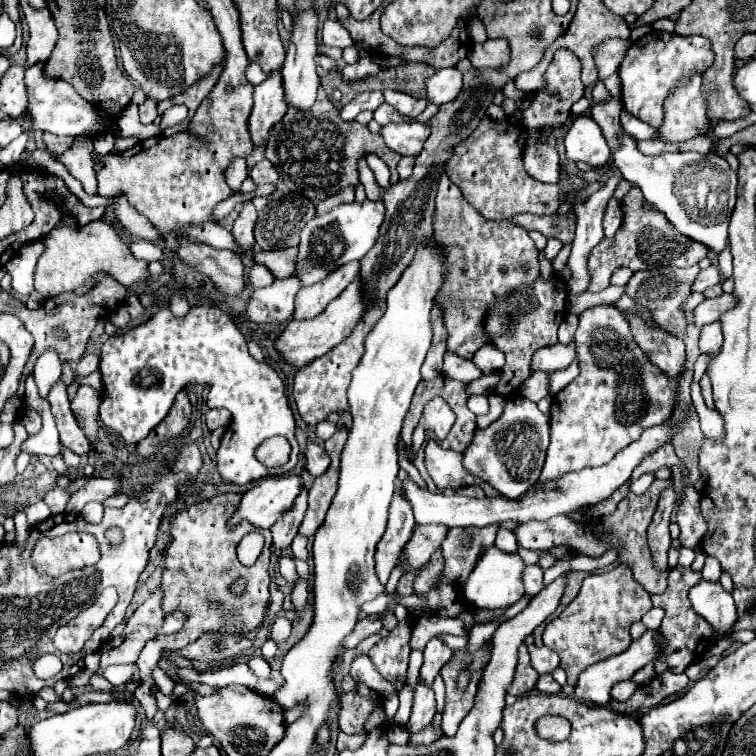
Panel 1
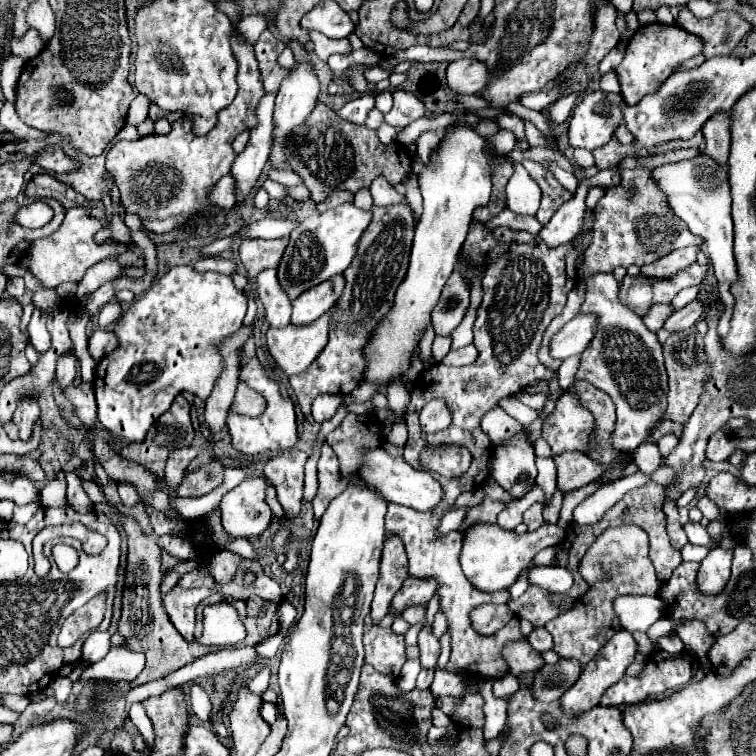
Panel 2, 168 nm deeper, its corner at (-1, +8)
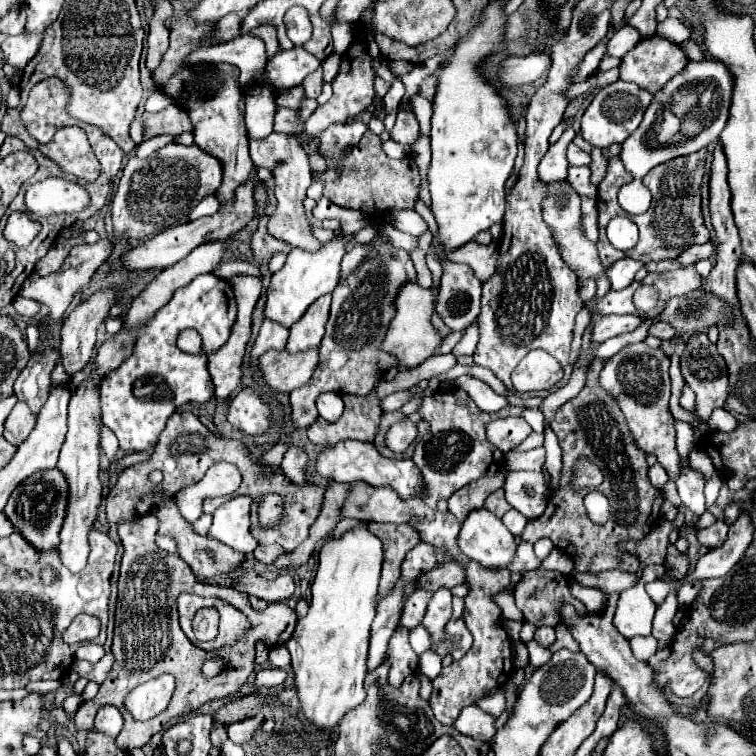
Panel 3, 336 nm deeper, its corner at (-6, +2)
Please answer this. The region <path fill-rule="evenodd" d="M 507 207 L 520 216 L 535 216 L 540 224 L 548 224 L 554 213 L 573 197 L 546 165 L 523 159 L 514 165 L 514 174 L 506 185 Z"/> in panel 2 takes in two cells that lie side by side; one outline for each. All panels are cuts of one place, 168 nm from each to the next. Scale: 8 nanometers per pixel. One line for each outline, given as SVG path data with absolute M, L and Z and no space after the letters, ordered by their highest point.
M523 159L521 164L541 188L540 207L537 210L535 218L538 219L542 225L548 224L554 213L556 213L567 200L570 200L573 195L556 179L553 172L548 170L546 165L526 159Z
M521 162L506 185L507 207L520 216L536 216L540 207L541 188Z

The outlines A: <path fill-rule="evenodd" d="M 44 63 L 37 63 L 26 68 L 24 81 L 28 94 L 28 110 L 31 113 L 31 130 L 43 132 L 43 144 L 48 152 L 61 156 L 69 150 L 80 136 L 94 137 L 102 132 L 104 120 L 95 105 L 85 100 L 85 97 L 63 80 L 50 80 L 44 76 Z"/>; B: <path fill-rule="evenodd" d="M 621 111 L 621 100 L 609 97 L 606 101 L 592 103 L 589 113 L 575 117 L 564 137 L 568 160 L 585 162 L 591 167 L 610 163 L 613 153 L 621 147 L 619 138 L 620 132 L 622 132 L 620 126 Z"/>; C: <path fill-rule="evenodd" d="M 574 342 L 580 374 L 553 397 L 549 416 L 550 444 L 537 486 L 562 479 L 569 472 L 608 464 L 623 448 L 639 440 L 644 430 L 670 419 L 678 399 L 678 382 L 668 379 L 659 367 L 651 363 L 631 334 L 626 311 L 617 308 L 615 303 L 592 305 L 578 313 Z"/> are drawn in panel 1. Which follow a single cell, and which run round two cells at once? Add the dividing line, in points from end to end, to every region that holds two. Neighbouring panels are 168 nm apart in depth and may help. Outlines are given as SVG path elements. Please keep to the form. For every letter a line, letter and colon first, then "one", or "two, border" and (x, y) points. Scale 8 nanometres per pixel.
A: two, border (43, 133), (48, 131), (57, 135), (71, 135), (76, 138)
B: two, border (589, 113), (601, 129), (611, 155)
C: one

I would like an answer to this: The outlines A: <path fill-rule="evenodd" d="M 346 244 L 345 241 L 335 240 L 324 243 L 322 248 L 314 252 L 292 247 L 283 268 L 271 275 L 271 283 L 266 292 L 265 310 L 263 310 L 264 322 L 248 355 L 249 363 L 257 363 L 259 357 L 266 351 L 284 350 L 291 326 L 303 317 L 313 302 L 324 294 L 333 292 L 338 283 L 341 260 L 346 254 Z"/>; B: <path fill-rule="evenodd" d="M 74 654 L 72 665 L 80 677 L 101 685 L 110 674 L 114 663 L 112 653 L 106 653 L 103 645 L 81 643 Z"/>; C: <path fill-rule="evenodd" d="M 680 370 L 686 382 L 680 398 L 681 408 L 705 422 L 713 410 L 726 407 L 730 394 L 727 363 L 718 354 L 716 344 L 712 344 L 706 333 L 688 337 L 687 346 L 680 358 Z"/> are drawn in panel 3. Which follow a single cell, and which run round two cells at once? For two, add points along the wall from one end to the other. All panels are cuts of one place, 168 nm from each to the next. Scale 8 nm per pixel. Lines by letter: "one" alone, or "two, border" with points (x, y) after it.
A: two, border (264, 321), (274, 321), (289, 329)
B: two, border (105, 652), (94, 662), (81, 659), (75, 660)
C: two, border (685, 383), (695, 395), (694, 413)

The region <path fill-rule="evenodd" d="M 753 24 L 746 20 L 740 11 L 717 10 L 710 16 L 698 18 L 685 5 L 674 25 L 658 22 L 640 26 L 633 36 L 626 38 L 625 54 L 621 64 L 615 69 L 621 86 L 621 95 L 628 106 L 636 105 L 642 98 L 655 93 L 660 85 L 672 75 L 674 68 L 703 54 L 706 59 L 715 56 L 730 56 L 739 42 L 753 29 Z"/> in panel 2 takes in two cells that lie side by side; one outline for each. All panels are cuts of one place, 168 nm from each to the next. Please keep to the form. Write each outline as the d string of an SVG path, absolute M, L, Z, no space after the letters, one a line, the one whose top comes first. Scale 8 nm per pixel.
M688 5L678 12L674 24L700 36L704 41L706 59L730 56L742 38L754 28L740 11L717 10L710 16L698 18Z
M658 22L640 26L633 36L626 38L625 54L621 64L615 69L621 86L621 95L628 106L636 105L642 98L655 93L660 85L672 75L674 68L703 54L704 41L677 25L659 24Z

